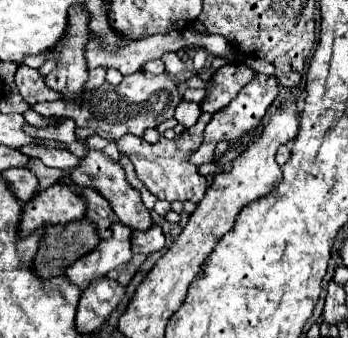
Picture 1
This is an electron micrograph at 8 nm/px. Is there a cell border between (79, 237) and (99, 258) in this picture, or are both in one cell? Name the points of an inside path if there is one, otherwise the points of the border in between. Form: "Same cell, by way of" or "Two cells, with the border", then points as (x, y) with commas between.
Two cells, with the border (63, 276), (64, 271), (72, 263), (78, 262), (78, 259), (93, 251), (101, 240)

